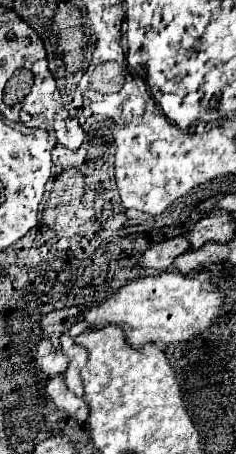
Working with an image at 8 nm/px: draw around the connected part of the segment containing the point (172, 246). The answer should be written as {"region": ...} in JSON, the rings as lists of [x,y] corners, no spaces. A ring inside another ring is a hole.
{"region":[[[176,236],[176,238],[172,238],[172,240],[166,240],[166,242],[162,242],[162,244],[152,246],[152,248],[142,256],[140,268],[156,268],[156,270],[168,268],[168,266],[174,262],[174,256],[184,254],[184,252],[188,252],[188,250],[190,250],[188,238],[186,238],[186,236]]]}

